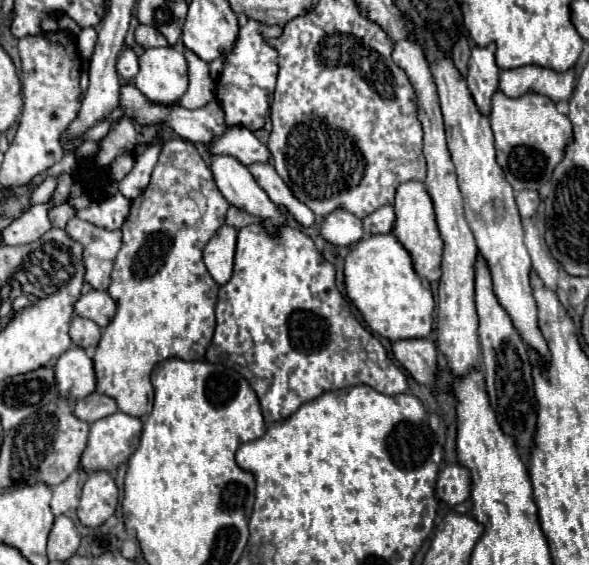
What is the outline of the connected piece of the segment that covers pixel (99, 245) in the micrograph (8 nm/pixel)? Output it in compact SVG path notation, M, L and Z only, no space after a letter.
M72 218L66 224L66 234L84 246L82 258L86 264L86 282L94 290L106 290L110 284L110 272L112 272L114 258L120 250L122 232L106 230L86 220Z

